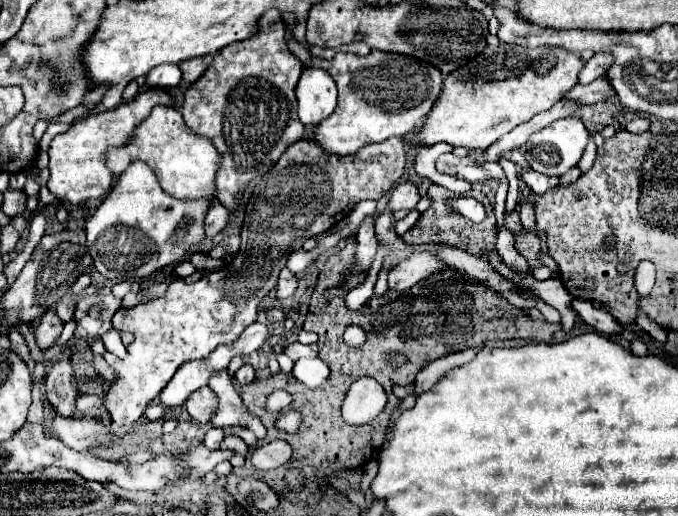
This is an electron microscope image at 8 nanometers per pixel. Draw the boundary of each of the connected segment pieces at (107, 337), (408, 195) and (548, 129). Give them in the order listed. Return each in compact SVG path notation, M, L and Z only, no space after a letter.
M112 329L111 331L114 332L107 332L103 334L101 336L101 340L109 352L113 353L119 358L125 358L127 355L127 349L123 345L118 332L116 332L115 329Z
M407 180L407 182L397 184L393 188L389 206L393 210L401 210L401 208L413 210L417 206L417 202L419 202L419 196L421 196L421 184L415 182L415 180Z
M559 118L559 120L551 122L549 126L545 126L543 130L535 132L527 140L525 158L527 158L529 166L537 172L543 172L547 176L563 176L583 156L583 150L587 146L587 138L589 138L589 132L579 118Z

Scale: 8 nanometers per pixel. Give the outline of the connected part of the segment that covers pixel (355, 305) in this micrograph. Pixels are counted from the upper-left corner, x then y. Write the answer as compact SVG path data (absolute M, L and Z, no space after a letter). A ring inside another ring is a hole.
M379 244L374 262L372 262L371 268L369 272L367 272L367 276L365 276L365 280L363 280L357 288L353 288L353 290L347 294L347 306L349 306L351 310L359 310L359 308L371 298L373 288L375 288L375 282L377 282L378 279L379 271L381 270L383 261L388 254L389 250L387 250L387 247Z

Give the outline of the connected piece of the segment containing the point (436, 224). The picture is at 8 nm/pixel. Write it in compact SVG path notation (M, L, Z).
M433 184L429 190L427 190L427 196L431 198L431 206L421 214L421 218L417 220L417 224L403 236L405 242L409 244L429 244L429 242L445 242L445 244L451 244L455 248L463 248L467 252L477 252L477 246L481 248L481 252L487 252L487 250L495 250L495 215L491 204L483 204L487 208L487 218L479 224L467 220L465 216L457 214L449 204L447 200L455 198L453 192L449 192L447 188L443 186L437 186Z

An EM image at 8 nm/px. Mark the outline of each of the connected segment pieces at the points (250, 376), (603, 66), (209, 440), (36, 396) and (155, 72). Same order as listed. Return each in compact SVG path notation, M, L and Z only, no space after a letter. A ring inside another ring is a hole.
M243 364L243 366L235 372L235 380L237 380L241 386L243 386L243 384L253 382L253 380L255 380L255 370L253 370L253 366Z
M597 52L591 60L587 60L585 68L579 74L579 82L581 84L589 84L589 82L601 78L609 70L609 66L613 62L615 62L615 58L613 58L611 52Z
M211 428L211 430L205 434L203 444L205 444L207 448L211 448L211 450L217 450L217 448L219 448L219 444L221 444L221 440L223 440L223 430Z
M39 380L33 382L33 404L29 408L29 416L27 416L27 422L33 422L33 424L43 424L45 422L45 416L43 416L43 384Z
M155 66L147 74L147 86L153 88L175 88L181 82L181 70L179 66Z

